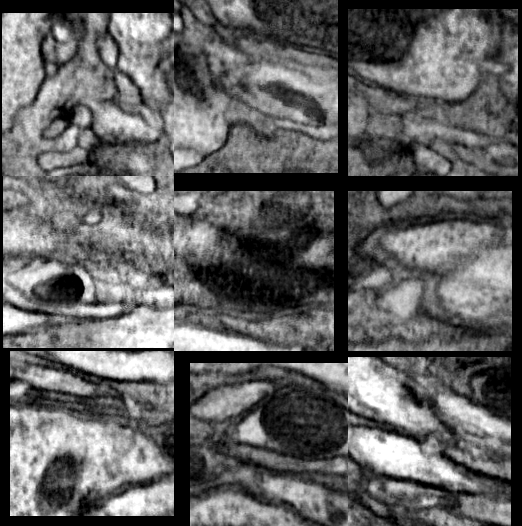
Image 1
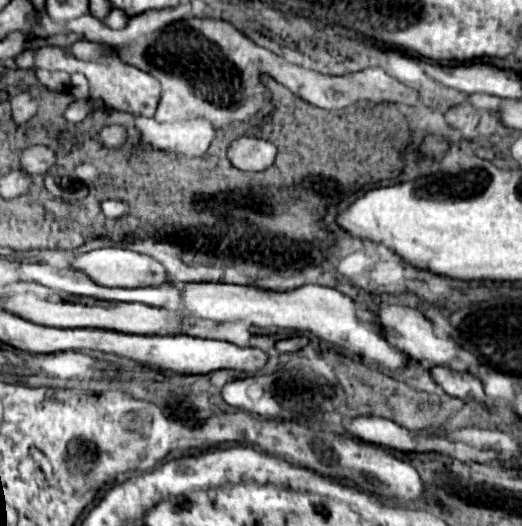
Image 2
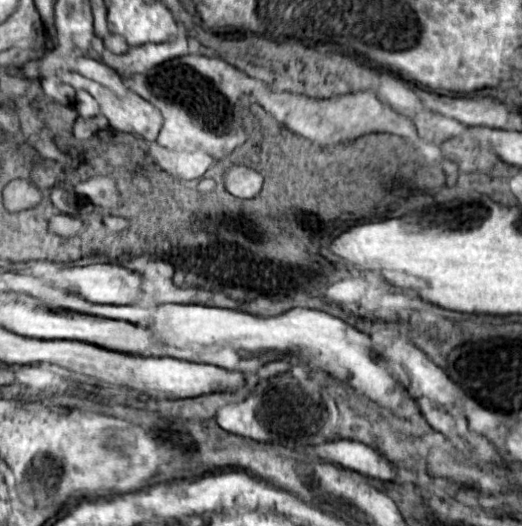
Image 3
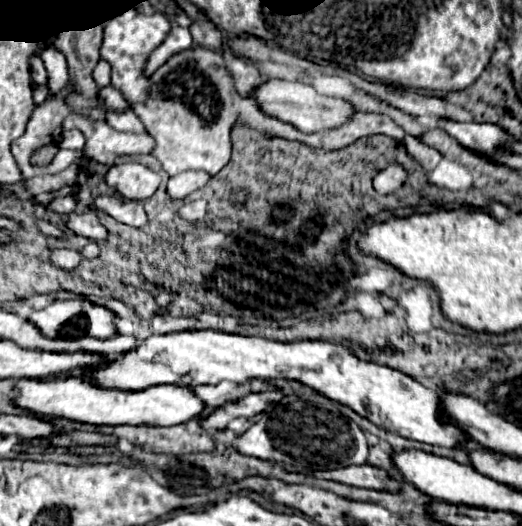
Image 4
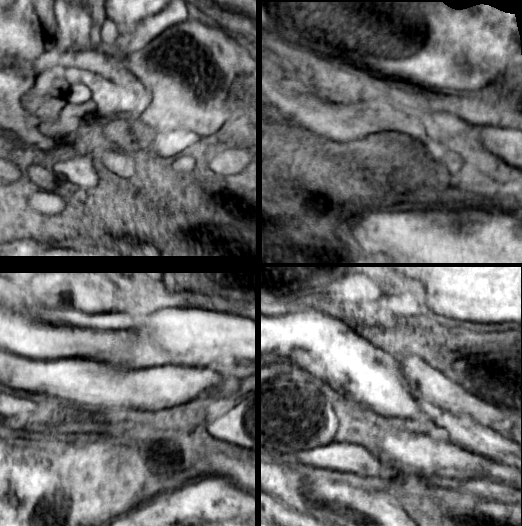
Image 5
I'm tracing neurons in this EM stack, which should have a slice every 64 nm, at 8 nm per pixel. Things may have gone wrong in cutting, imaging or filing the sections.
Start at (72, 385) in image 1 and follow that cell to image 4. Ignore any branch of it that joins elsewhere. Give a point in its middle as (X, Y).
(29, 428)

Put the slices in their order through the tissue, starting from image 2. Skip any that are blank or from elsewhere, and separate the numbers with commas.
2, 3, 5, 4, 1

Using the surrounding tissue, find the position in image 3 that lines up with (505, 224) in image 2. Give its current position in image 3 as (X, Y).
(501, 257)

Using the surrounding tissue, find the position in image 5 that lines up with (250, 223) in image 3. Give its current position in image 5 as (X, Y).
(234, 200)

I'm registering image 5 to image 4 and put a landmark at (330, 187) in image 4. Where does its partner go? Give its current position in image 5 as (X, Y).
(338, 176)

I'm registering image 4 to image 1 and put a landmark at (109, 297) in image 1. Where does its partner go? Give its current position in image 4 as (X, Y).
(116, 332)

